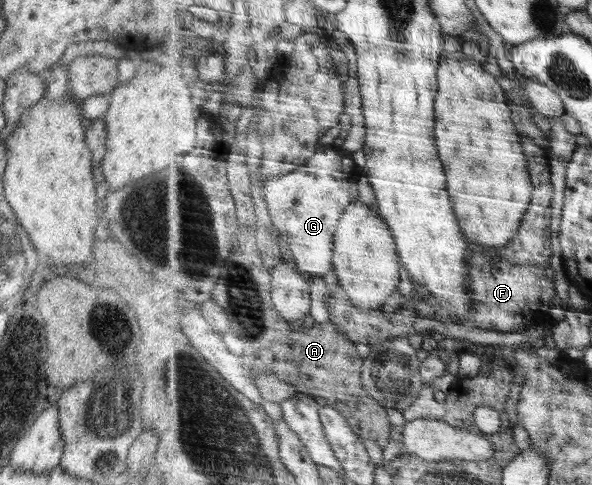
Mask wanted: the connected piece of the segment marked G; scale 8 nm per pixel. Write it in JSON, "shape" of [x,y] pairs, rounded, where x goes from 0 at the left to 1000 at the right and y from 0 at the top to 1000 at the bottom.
{"shape":[[[549,301],[508,348],[459,369],[449,381],[449,419],[459,460],[486,491],[497,540],[527,571],[544,571],[566,551],[564,497],[588,427],[610,416],[610,365],[618,355],[598,336],[595,313],[581,301]]]}

